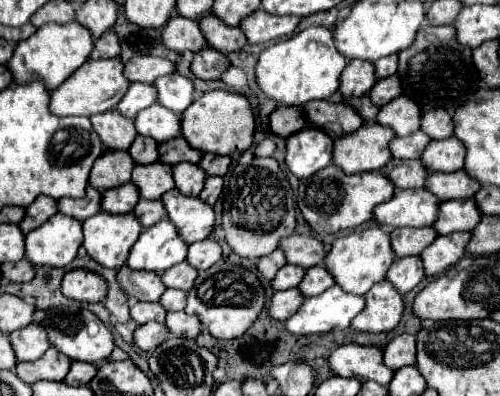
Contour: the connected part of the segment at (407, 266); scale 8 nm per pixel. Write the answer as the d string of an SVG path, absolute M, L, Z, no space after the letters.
M419 257L395 259L395 263L387 271L387 281L391 281L391 285L401 295L411 291L421 279L423 279L423 263L419 261Z

